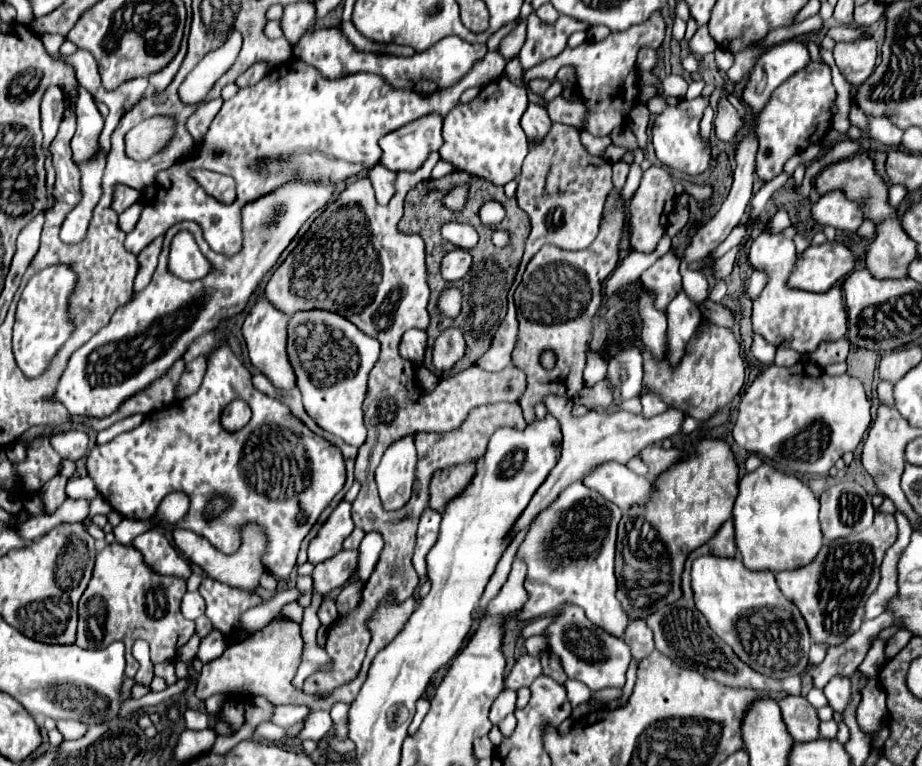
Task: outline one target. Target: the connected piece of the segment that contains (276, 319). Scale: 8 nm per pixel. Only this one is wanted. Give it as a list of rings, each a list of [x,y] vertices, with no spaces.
[[[259,297],[243,323],[243,337],[247,341],[249,359],[251,359],[253,367],[257,367],[279,389],[295,389],[297,387],[295,371],[287,359],[287,349],[285,349],[287,315],[283,315],[279,309],[275,309],[265,297]]]

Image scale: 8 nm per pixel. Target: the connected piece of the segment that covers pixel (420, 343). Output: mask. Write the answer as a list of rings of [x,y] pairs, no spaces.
[[[411,329],[401,339],[401,355],[405,359],[411,359],[415,365],[423,363],[425,347],[427,347],[427,331]]]

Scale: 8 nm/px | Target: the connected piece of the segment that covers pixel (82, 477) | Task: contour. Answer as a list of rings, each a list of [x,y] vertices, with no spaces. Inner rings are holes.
[[[86,457],[76,462],[76,471],[69,478],[65,493],[67,493],[67,497],[73,497],[73,499],[95,499],[95,497],[99,497],[99,491],[97,491],[93,479],[89,477],[86,470]]]

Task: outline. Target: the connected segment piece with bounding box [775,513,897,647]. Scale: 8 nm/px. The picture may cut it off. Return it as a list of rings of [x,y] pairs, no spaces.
[[[877,513],[873,527],[867,531],[835,541],[825,541],[813,563],[797,571],[781,571],[775,575],[783,595],[791,599],[805,617],[813,643],[825,643],[829,647],[841,645],[861,627],[865,601],[879,585],[879,567],[883,555],[895,543],[895,539],[895,517]]]

